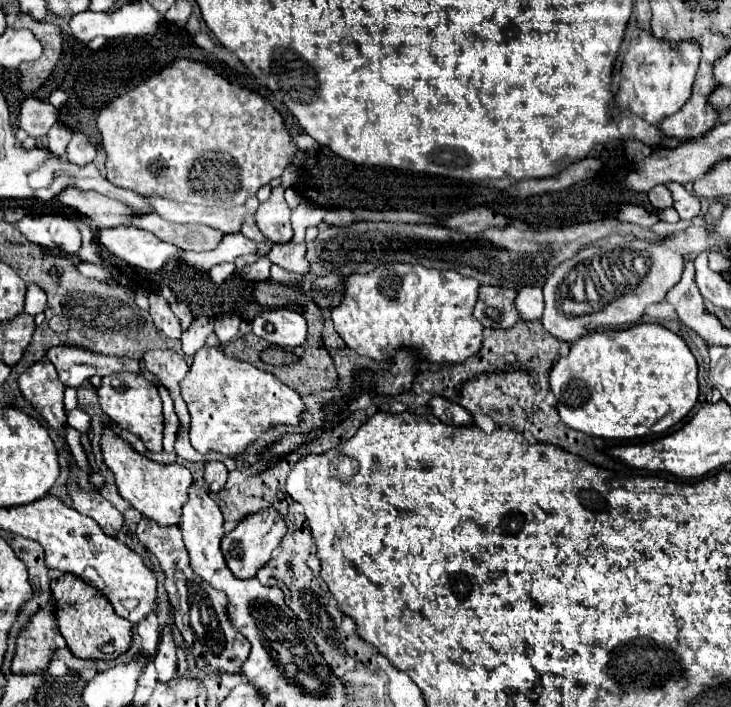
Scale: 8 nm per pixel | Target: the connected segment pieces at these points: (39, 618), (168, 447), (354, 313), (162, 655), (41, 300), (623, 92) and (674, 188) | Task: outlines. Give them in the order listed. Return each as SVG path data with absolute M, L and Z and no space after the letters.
M44 608L20 630L16 638L16 654L10 666L14 674L44 672L48 668L48 658L54 650L54 624L52 610Z
M160 383L158 384L157 389L163 403L163 449L167 452L172 452L174 450L174 443L176 440L176 432L178 430L179 420L174 410L173 401L170 398L167 389Z
M384 262L384 264L380 264L376 270L372 270L372 272L368 272L368 274L350 274L350 276L346 276L346 280L342 282L342 286L344 286L342 302L332 308L334 328L336 328L336 332L342 336L342 340L344 340L352 350L356 350L358 354L370 356L370 358L374 358L374 360L380 362L380 364L386 364L386 362L390 360L390 356L396 352L398 346L408 346L408 348L418 350L418 354L420 354L424 360L432 362L432 364L458 364L458 362L464 362L464 360L468 360L470 356L478 354L480 348L482 348L482 328L484 328L484 326L482 326L482 324L474 318L474 314L472 314L472 310L474 310L474 306L476 306L476 300L478 300L478 288L480 288L480 284L478 284L478 280L460 276L456 270L434 270L434 268L420 266L420 274L414 274L412 268L410 268L408 264L404 264L404 262Z
M166 624L162 628L162 638L158 644L158 652L154 656L154 664L156 664L156 672L160 680L172 680L174 678L174 670L176 670L176 642L174 642L174 628L172 624Z
M28 284L24 312L30 314L30 316L36 316L36 314L40 314L44 310L46 310L46 292L36 284Z
M636 30L624 56L622 80L612 108L618 108L618 112L632 112L648 124L660 124L690 100L700 56L700 44L696 40L682 40L672 50L670 40L660 40L644 30Z
M668 182L666 188L672 192L674 196L674 208L680 214L682 220L692 220L698 216L700 212L700 202L696 196L692 196L690 192L684 190L684 186L680 186L678 182Z

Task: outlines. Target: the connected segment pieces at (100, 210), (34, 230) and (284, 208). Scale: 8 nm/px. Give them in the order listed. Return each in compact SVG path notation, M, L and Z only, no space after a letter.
M68 186L56 198L60 200L60 204L88 216L88 220L92 220L92 224L98 230L130 224L126 216L134 214L130 208L124 208L124 204L120 204L118 200L106 198L104 194L98 194L94 190L80 190L80 188Z
M60 214L24 216L18 222L18 230L42 248L56 248L66 254L76 254L80 250L80 230L70 218Z
M280 186L272 188L270 198L264 204L260 204L256 224L262 230L262 234L272 242L278 238L278 234L286 234L286 230L290 228L290 208L284 200L284 190Z

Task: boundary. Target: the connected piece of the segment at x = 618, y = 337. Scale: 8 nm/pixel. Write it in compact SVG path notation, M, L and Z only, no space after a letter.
M638 324L626 330L594 332L572 342L570 352L562 356L550 370L550 390L558 400L556 408L568 428L598 438L630 440L650 434L662 434L678 424L696 404L696 376L696 358L678 334L660 324Z

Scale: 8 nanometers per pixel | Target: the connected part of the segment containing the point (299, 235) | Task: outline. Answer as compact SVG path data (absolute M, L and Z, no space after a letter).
M302 200L294 210L292 210L292 220L294 220L294 240L304 240L304 232L310 226L318 226L324 220L326 210L320 208L318 204L312 204L312 200Z

